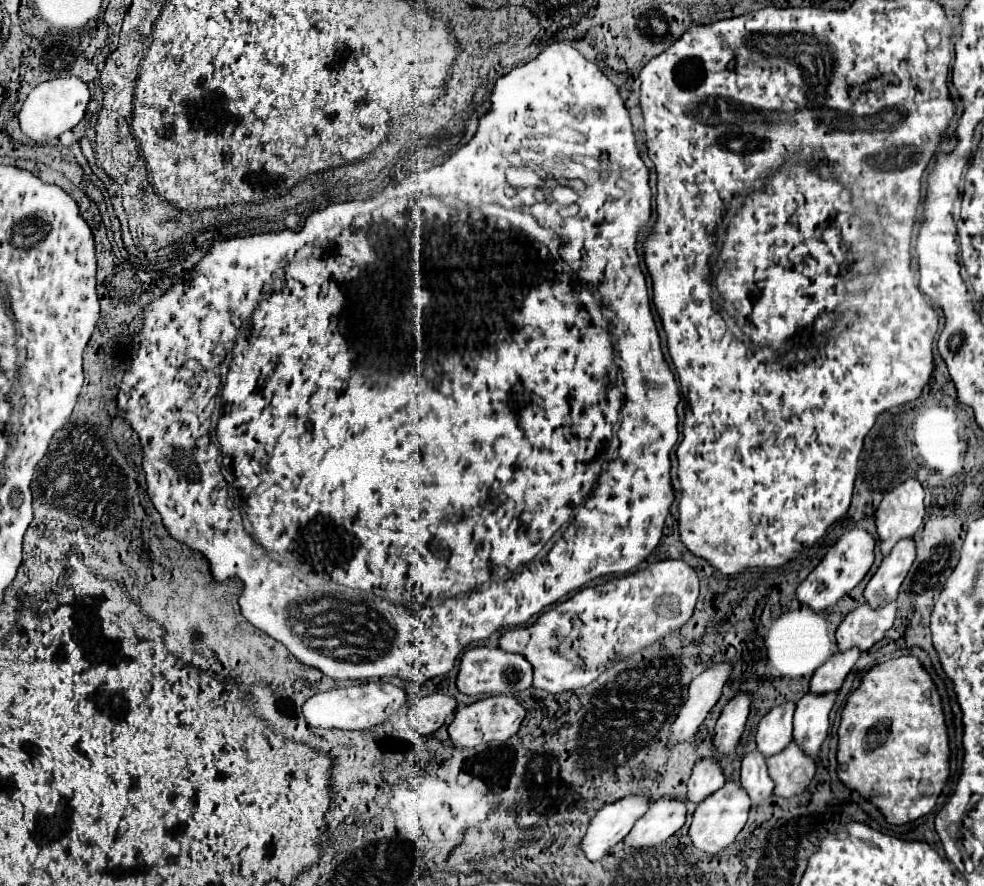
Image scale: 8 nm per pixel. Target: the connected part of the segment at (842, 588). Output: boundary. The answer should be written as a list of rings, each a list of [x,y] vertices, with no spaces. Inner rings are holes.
[[[850,529],[846,531],[824,555],[820,565],[798,585],[796,597],[810,605],[814,611],[824,611],[826,607],[834,605],[840,597],[852,591],[868,573],[874,563],[874,545],[876,539],[866,529]]]

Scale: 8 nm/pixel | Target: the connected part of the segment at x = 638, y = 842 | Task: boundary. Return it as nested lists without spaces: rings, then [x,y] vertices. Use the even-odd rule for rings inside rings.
[[[660,797],[626,835],[624,843],[632,847],[654,847],[678,833],[684,821],[686,803],[674,797]]]

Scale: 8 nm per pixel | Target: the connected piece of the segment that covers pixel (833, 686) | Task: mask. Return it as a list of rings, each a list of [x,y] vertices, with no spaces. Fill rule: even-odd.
[[[846,649],[846,651],[834,653],[826,661],[826,665],[816,669],[816,673],[810,681],[810,691],[814,691],[814,693],[838,691],[842,687],[842,681],[846,679],[846,675],[850,673],[854,663],[858,661],[860,653],[862,653],[860,649]]]

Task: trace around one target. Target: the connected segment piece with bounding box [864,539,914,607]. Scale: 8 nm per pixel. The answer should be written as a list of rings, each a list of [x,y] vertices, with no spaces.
[[[912,539],[898,541],[890,555],[882,559],[878,571],[868,581],[864,589],[866,603],[870,603],[872,607],[880,607],[894,601],[912,563],[914,563],[914,541]]]

